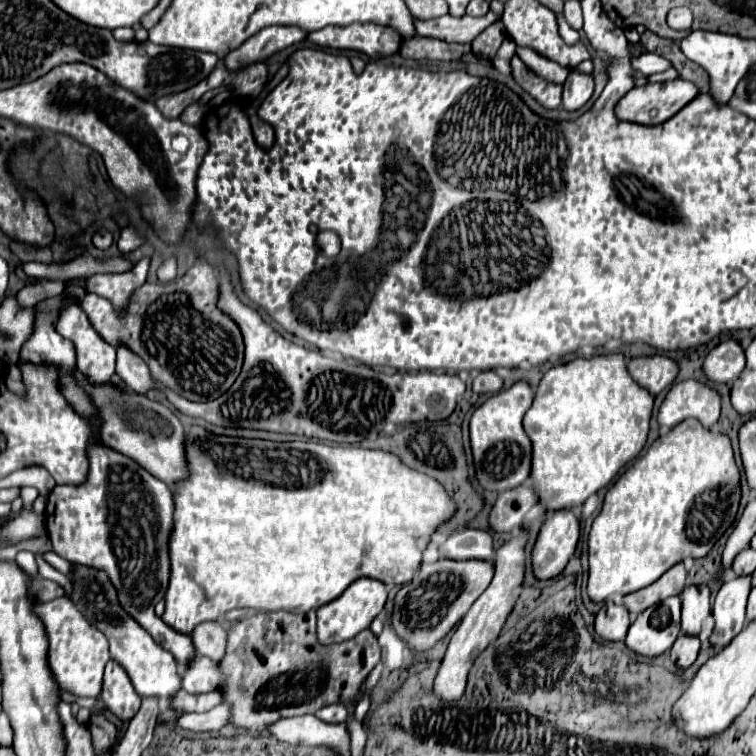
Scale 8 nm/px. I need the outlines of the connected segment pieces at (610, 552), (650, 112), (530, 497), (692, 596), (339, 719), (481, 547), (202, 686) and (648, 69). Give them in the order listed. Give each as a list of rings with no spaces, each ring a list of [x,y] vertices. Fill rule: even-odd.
[[[686,419],[686,423],[678,423],[678,427],[672,427],[668,431],[668,435],[658,437],[650,449],[646,451],[644,457],[640,457],[634,465],[630,465],[620,479],[608,489],[606,497],[604,497],[604,507],[600,511],[600,515],[594,519],[592,523],[592,531],[588,537],[588,551],[590,551],[590,575],[588,575],[588,595],[592,601],[606,601],[610,595],[620,593],[620,595],[628,595],[632,591],[638,591],[642,587],[648,587],[650,583],[654,583],[664,571],[668,571],[672,565],[680,563],[684,557],[706,557],[708,551],[714,547],[714,543],[726,533],[726,529],[734,523],[736,513],[738,513],[738,505],[740,505],[740,469],[736,465],[734,459],[734,451],[732,451],[732,443],[728,439],[728,435],[722,433],[714,433],[710,429],[704,429],[702,423],[698,423],[698,419]]]
[[[684,79],[646,83],[628,91],[616,105],[616,117],[640,125],[660,125],[674,117],[698,95],[698,87]]]
[[[522,485],[500,493],[490,513],[490,527],[498,533],[506,533],[506,531],[512,531],[514,527],[520,527],[524,515],[536,503],[538,503],[538,495],[534,495],[534,487],[530,485]]]
[[[688,585],[682,591],[682,629],[686,635],[698,635],[702,621],[710,615],[710,587]]]
[[[334,703],[334,705],[322,707],[316,715],[318,715],[318,719],[322,719],[326,723],[344,723],[348,717],[348,711],[342,703]]]
[[[468,527],[448,537],[448,541],[440,549],[450,559],[492,559],[494,555],[492,533]]]
[[[196,657],[194,663],[182,675],[182,689],[192,695],[220,691],[224,685],[224,673],[212,659],[206,657]]]
[[[642,53],[638,57],[632,57],[632,69],[640,71],[642,75],[660,73],[660,71],[666,71],[668,67],[670,67],[670,61],[662,59],[660,55],[654,55],[654,53]]]

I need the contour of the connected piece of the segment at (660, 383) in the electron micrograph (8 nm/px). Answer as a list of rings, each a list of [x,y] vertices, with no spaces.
[[[648,355],[648,357],[634,357],[628,363],[630,375],[642,385],[658,395],[666,385],[670,385],[678,375],[678,363],[666,355]]]

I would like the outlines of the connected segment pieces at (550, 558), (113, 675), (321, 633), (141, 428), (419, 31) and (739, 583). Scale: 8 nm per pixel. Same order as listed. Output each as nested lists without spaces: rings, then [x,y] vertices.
[[[556,511],[548,515],[538,533],[532,551],[532,567],[538,579],[552,579],[560,575],[574,555],[580,539],[580,521],[574,511]]]
[[[110,659],[106,665],[104,687],[102,687],[100,699],[122,721],[130,721],[140,707],[142,699],[136,695],[128,673],[114,659]]]
[[[366,577],[356,579],[338,599],[334,599],[332,603],[316,611],[318,613],[318,641],[322,645],[330,645],[330,643],[342,643],[346,639],[354,639],[354,635],[368,629],[374,617],[380,615],[380,611],[386,605],[386,597],[388,597],[388,591],[384,583],[366,579]]]
[[[76,371],[80,385],[90,391],[94,403],[108,403],[104,427],[100,429],[100,437],[106,445],[114,447],[116,451],[128,455],[136,463],[140,463],[146,471],[154,477],[162,479],[175,494],[175,484],[186,479],[186,435],[178,417],[164,405],[150,401],[144,395],[136,395],[134,391],[118,391],[110,387],[110,383],[102,387],[90,387],[84,375]]]
[[[490,9],[482,17],[442,15],[442,17],[430,19],[430,21],[414,19],[414,29],[416,29],[416,35],[422,35],[422,37],[442,39],[446,43],[470,43],[470,41],[474,41],[474,37],[478,37],[486,27],[490,27],[498,19],[500,19],[500,15],[496,15]]]
[[[752,575],[728,579],[712,605],[716,627],[710,635],[710,643],[718,649],[726,647],[744,627],[746,621],[746,599],[752,589]]]

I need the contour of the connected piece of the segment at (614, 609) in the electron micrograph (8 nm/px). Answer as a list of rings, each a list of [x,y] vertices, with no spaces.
[[[606,601],[596,613],[596,633],[608,641],[624,641],[630,627],[630,613],[618,601]]]

